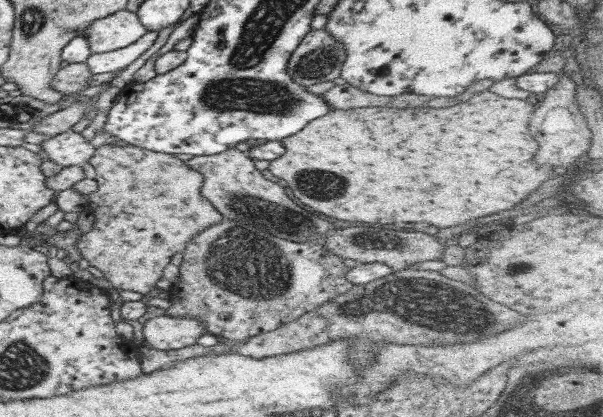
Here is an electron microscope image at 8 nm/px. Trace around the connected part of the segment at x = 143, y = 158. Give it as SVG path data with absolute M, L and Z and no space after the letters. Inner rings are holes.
M103 144L94 150L86 162L94 168L97 190L86 195L88 201L83 207L94 216L94 221L91 229L79 236L76 252L88 261L88 265L99 269L112 288L148 293L155 287L162 269L170 263L174 253L182 252L198 232L224 218L200 194L202 174L188 168L174 154L158 154L130 144L123 147Z

